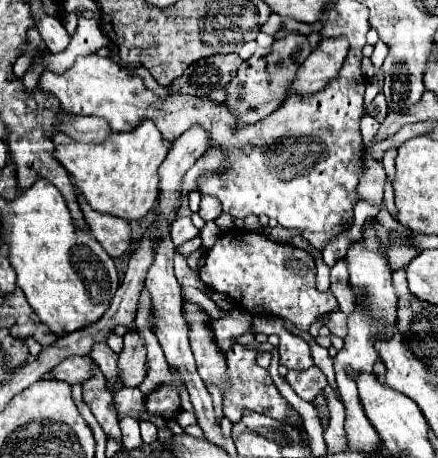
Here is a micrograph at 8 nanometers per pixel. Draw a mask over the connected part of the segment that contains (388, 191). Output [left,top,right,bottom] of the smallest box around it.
[384,177,395,218]

